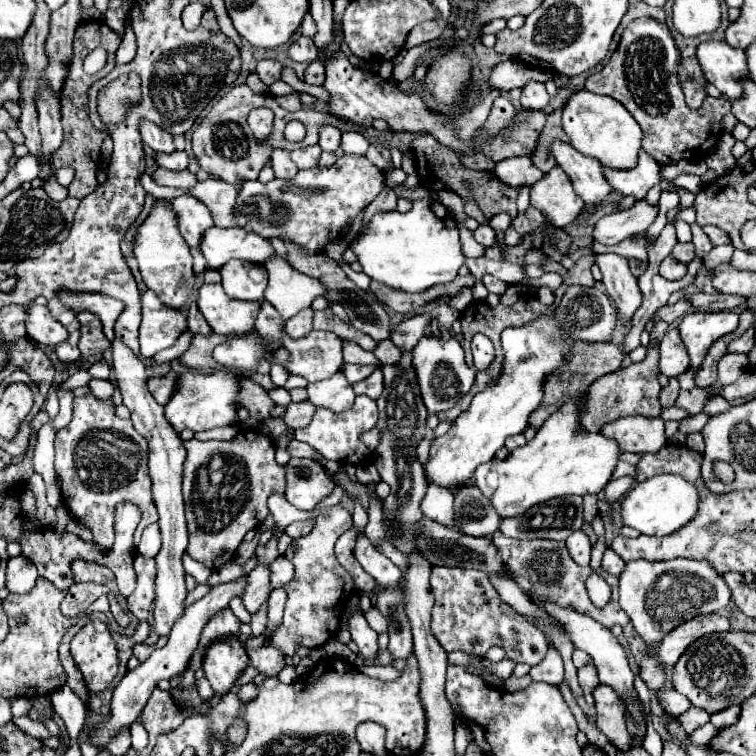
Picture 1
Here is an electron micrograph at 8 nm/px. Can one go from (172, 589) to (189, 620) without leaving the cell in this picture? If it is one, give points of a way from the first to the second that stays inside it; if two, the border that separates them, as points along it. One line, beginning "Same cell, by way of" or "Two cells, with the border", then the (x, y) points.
Two cells, with the border (169, 636), (172, 627), (174, 626), (174, 623), (176, 623), (178, 617), (180, 617), (180, 615), (182, 615), (182, 613), (185, 611), (185, 607)

